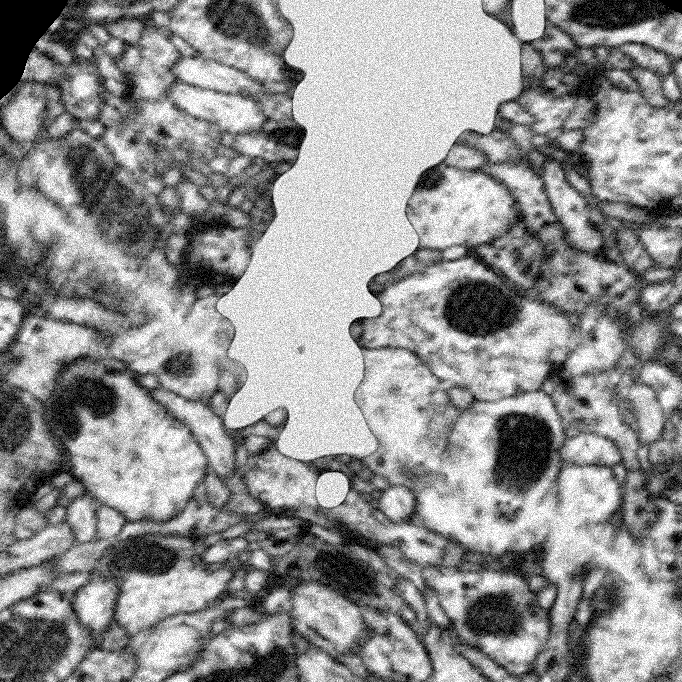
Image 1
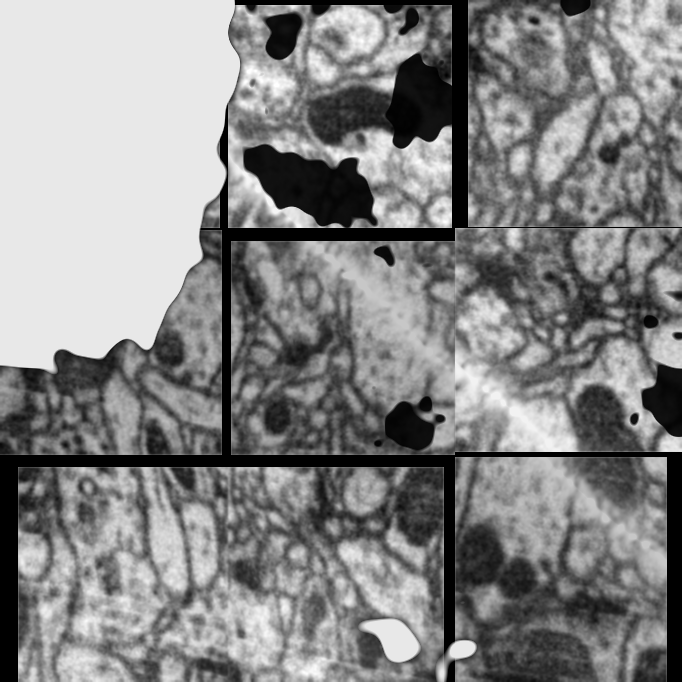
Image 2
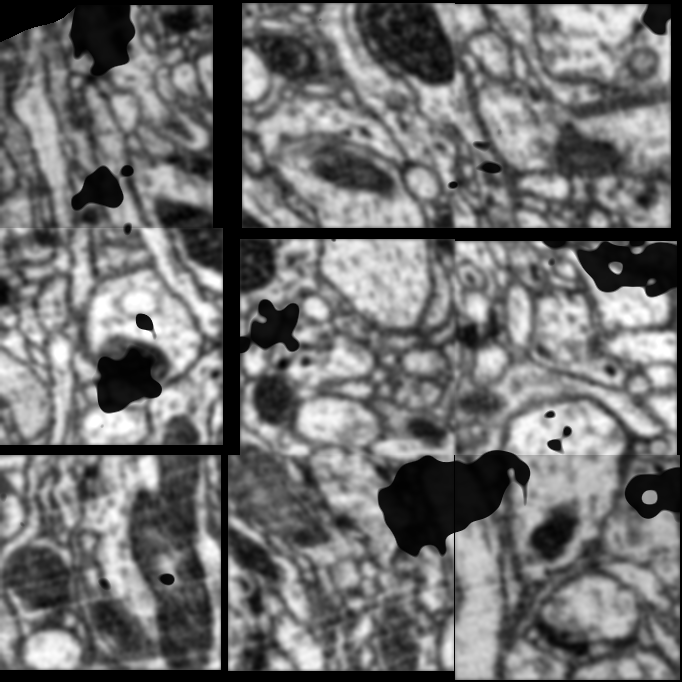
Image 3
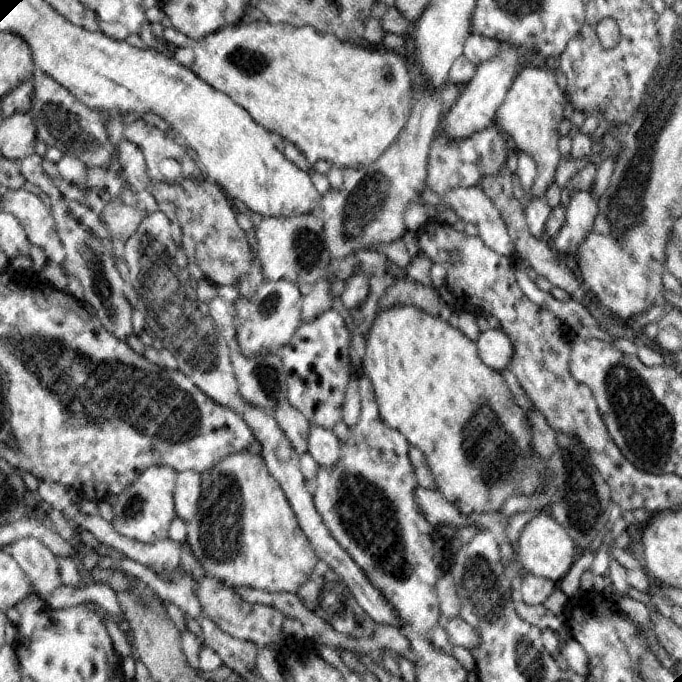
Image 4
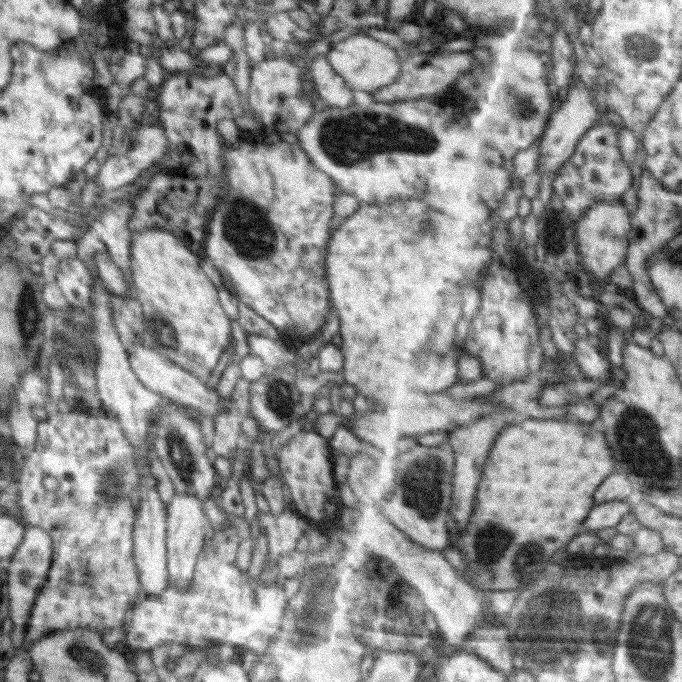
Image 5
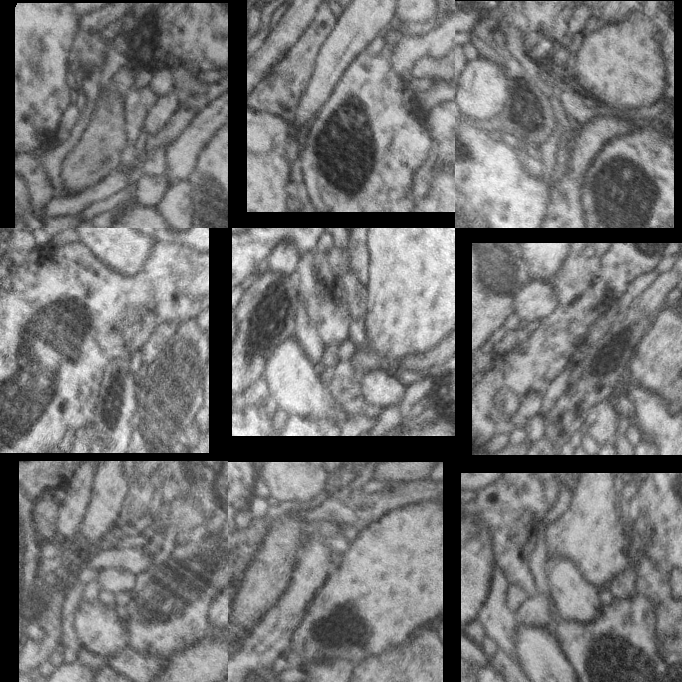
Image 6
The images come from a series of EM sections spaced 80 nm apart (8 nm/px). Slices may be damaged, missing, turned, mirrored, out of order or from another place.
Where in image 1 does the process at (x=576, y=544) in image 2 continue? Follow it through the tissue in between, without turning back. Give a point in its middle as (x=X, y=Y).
(x=80, y=514)

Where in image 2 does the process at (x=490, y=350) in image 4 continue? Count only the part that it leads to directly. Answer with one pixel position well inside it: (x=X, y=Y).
(x=443, y=213)

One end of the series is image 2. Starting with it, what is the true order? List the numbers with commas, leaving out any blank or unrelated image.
2, 5, 1, 6, 3, 4

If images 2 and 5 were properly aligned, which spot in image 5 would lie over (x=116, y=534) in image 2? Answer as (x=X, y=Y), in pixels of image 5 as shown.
(x=96, y=519)

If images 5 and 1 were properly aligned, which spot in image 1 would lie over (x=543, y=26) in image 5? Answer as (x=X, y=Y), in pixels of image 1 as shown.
(x=546, y=676)

